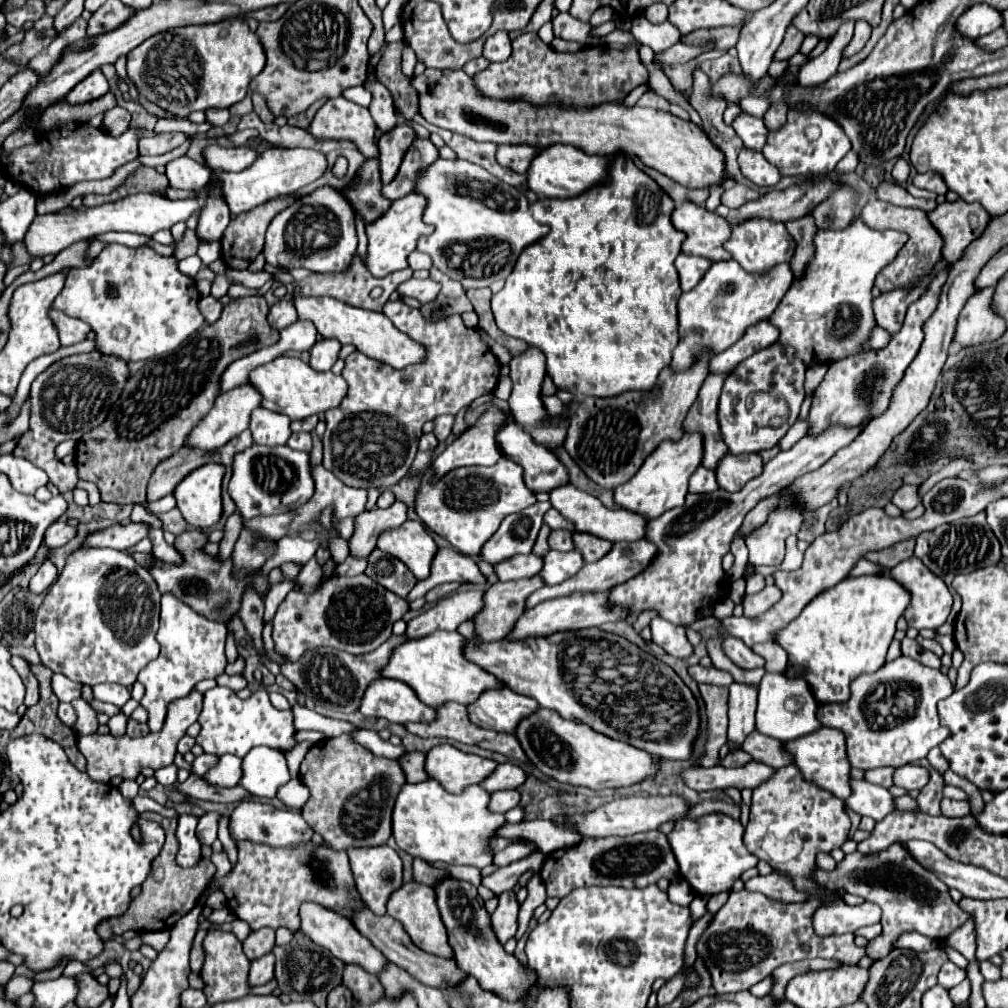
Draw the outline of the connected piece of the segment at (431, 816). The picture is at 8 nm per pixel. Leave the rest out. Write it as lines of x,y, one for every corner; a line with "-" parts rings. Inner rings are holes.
435,779
417,785
407,783
393,809
393,837
403,851
423,861
443,861
483,869
493,863
493,851
489,845
497,837
497,829
507,823
505,815
489,811
489,797
491,795
479,785
471,785
465,793
455,795
445,791

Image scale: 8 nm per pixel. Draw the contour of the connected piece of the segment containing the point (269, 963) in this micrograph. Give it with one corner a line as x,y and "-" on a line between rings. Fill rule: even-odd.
271,953
253,961
249,971
249,985
257,987
257,985
269,983
273,979
273,967
275,967
275,959
271,957

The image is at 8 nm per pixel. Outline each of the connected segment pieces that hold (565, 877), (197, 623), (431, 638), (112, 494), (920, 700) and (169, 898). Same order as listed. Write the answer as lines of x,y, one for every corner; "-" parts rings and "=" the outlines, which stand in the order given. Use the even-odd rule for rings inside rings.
645,831
629,837
585,837
581,843
551,851
539,871
549,897
565,897
573,887
617,885
617,887
647,887
661,877
673,879
679,871
667,835
661,831
=
177,597
161,599
161,625
157,631
161,653
153,663
149,663
139,673
139,681
145,685
145,695
141,699
141,705
149,711
147,725
151,731
159,731
163,727
167,705
171,701
187,697
199,681
215,679
223,673
227,665
223,651
225,637
227,637
227,625
209,621
199,613
193,613
193,609
181,605
=
433,631
419,639
407,639
393,649
387,665
381,669
381,677
407,683
429,707
439,707
447,701
469,705
485,689
501,687
501,681
497,681
491,673
485,673
485,669
481,669
479,665
465,661
463,643
465,637
455,631
=
243,297
225,305
221,319
185,341
177,351
147,361
123,387
107,419
87,431
77,443
75,463
79,477
97,485
105,503
145,503
147,481
155,467
179,451
185,437
217,399
217,379
229,363
275,345
279,333
267,323
269,305
263,297
=
899,657
891,663
885,663
877,673
873,675
861,675
857,681
853,681
851,697
845,703
833,703
833,705
819,705
817,719
821,721
823,727
835,727
843,731
847,739
847,753
849,761
857,769
877,769
877,767
899,767
907,765
913,761
919,761
927,757
927,753
937,747
941,741
947,739
949,729
941,725
939,713
937,713
937,703
939,699
945,699
953,693
953,685
945,673
939,669
929,669
921,665
919,661
913,661
909,657
-
885,683
905,683
917,693
917,703
915,703
915,713
911,717
891,717
881,715
879,709
869,705
869,697
875,693
879,685
=
145,813
143,815
145,819
153,819
153,821
159,821
165,829
165,835
167,835
167,841
163,845
163,851
161,855
153,861
153,869
143,885
143,891
139,897
133,899
133,905
129,907
129,913
125,913
123,917
117,917
117,921
105,921
105,925
101,925
101,937
105,941
111,941
115,935
123,935
125,931
161,931
161,929
167,929
167,921
171,917
171,927
183,917
187,915
199,901
201,893
205,891
205,887
209,885
209,881
213,879
215,875
215,865
209,861
209,859
199,859
199,863
195,867
181,867
177,865
175,861
175,855
177,855
177,849
179,849
179,841
175,837
175,829
177,829
177,819
179,817
173,817
173,819
165,819
157,813

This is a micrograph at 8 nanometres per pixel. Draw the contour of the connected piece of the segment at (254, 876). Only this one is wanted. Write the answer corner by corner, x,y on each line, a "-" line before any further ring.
237,841
237,853
239,857
235,867
225,877
215,879
207,895
217,889
223,891
229,911
237,919
249,923
253,931
261,927
287,927
291,933
297,933
301,927
299,907
305,901
325,905
347,919
351,919
353,913
363,907
345,851
335,851
329,845
315,841
303,841
301,845
285,849
275,849
253,841

